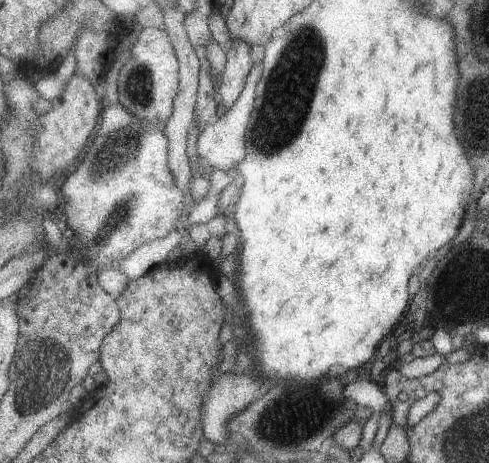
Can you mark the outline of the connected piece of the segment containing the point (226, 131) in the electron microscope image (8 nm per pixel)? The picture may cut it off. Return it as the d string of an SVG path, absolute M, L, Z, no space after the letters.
M264 60L254 62L253 68L251 68L251 72L249 72L249 77L247 78L247 86L245 86L245 90L243 90L241 98L237 100L235 106L200 132L196 142L197 153L211 167L227 171L229 168L236 167L241 160L245 160L245 154L247 154L247 150L245 150L247 126L249 125L251 112L253 112L253 108L255 107L257 84L259 84L259 80L263 76L264 68Z

